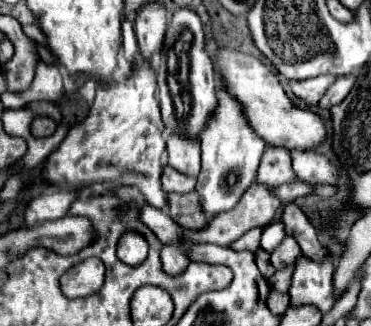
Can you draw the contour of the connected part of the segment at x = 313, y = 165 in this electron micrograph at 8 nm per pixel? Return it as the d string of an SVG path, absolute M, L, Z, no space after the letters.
M292 152L292 168L298 180L308 184L336 184L338 168L318 152Z

